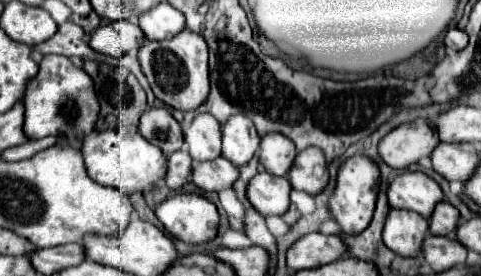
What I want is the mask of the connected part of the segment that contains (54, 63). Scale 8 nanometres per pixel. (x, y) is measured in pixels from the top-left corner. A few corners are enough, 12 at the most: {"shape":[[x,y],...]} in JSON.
{"shape":[[45,55],[25,89],[31,139],[87,135],[99,103],[89,75]]}

